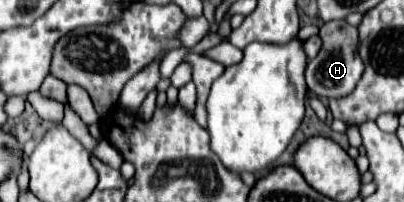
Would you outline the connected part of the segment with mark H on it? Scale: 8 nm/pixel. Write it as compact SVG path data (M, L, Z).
M329 21L329 23L323 23L319 37L323 39L323 47L321 47L319 55L315 59L311 59L307 65L307 71L305 71L307 87L319 99L345 97L355 89L357 81L363 75L363 61L357 53L357 41L359 41L357 27L351 27L345 21Z

